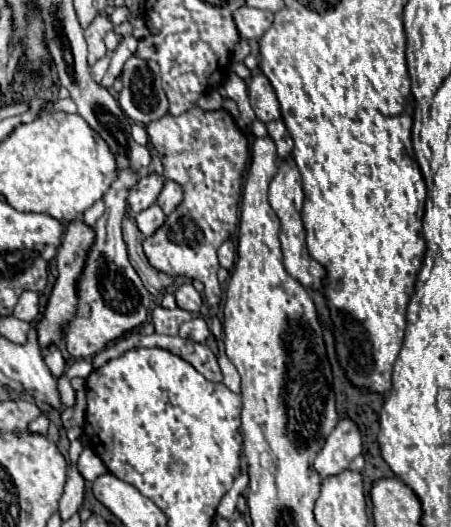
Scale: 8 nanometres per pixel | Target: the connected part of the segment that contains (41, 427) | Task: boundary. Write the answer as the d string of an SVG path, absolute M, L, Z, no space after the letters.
M41 414L37 420L33 420L31 424L29 424L29 432L33 432L33 434L47 434L47 426L49 426L49 418L45 416L45 414Z

